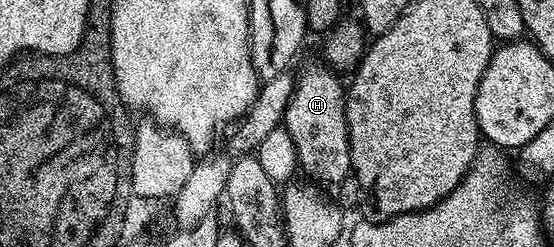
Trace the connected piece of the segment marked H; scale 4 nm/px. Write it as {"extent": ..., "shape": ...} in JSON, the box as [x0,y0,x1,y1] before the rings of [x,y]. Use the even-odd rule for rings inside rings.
{"extent":[284,65,352,187],"shape":[[[310,65],[302,74],[297,74],[284,116],[284,127],[296,146],[299,170],[303,174],[306,172],[311,182],[327,181],[334,187],[352,173],[346,122],[347,86],[344,81],[342,85],[338,78],[341,76],[333,68],[322,65]]]}

